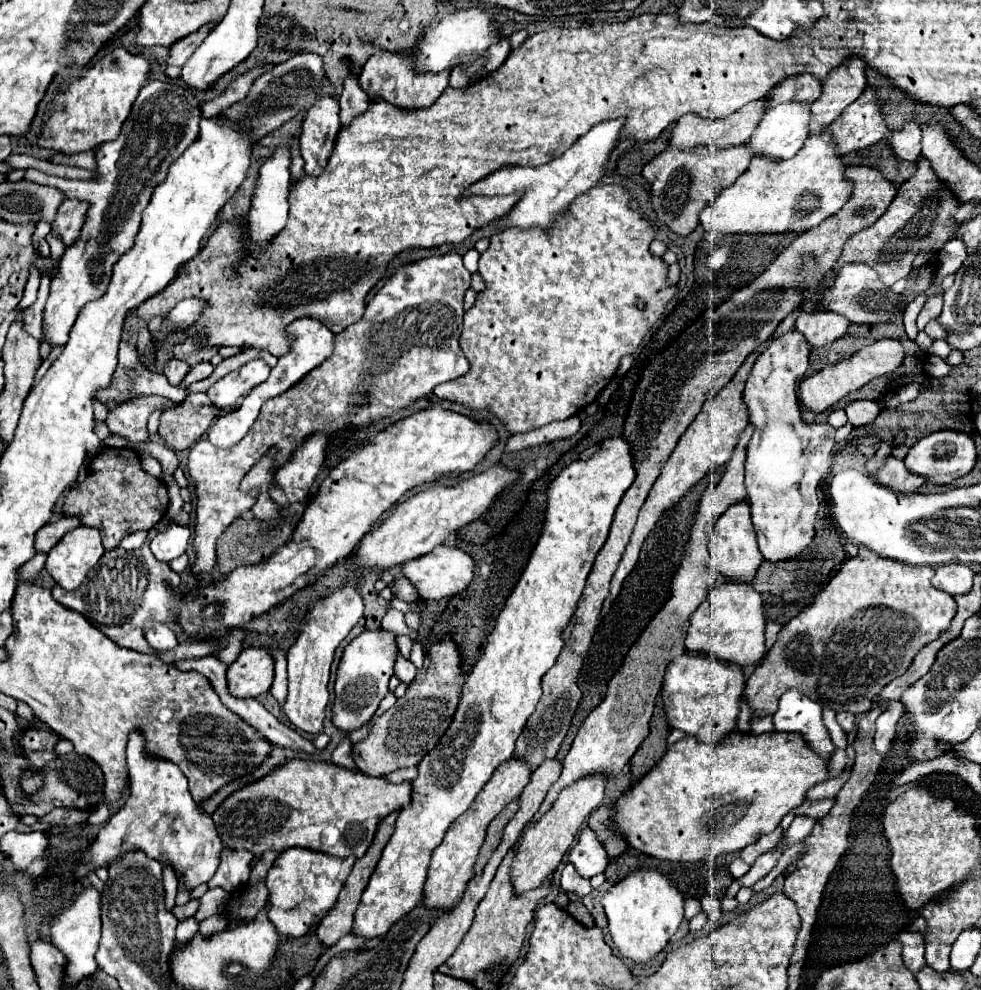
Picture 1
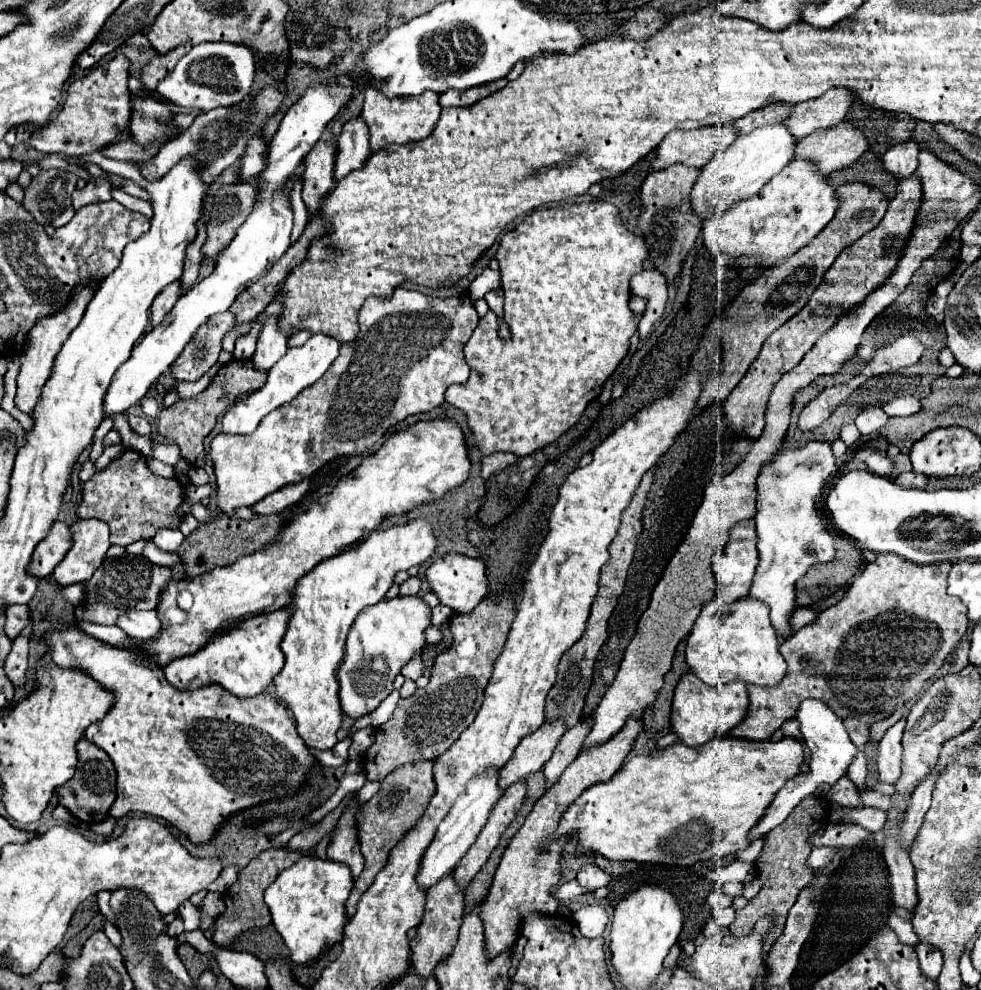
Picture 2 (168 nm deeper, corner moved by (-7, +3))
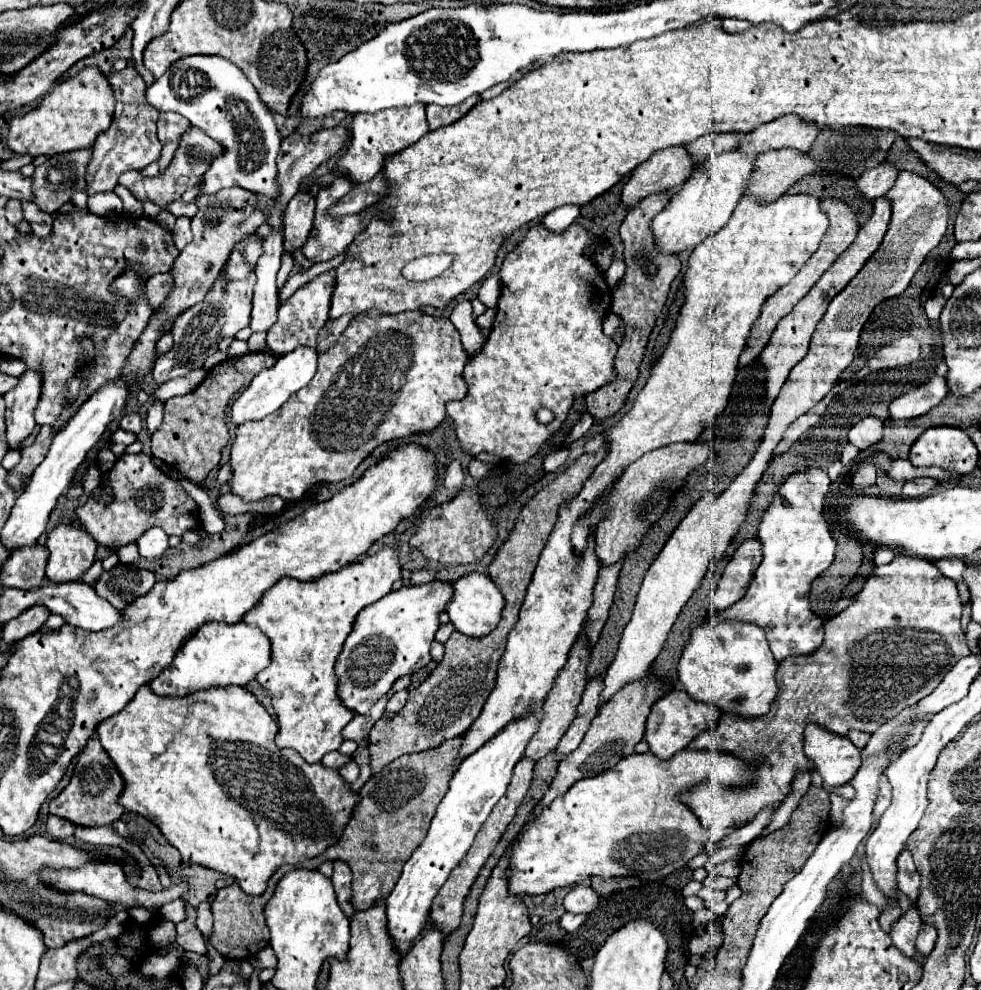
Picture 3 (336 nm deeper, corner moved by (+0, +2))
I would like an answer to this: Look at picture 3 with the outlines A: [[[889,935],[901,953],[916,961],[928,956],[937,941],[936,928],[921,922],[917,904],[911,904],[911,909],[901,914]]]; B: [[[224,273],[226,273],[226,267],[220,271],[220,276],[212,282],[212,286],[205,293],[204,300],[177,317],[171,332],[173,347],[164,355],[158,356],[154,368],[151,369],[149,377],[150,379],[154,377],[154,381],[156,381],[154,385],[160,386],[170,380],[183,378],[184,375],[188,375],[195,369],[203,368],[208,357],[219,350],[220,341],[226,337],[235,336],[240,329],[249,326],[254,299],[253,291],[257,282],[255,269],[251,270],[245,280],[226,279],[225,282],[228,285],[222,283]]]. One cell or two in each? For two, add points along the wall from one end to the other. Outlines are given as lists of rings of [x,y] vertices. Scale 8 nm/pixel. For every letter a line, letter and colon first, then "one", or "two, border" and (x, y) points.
A: two, border (921, 922), (915, 937), (915, 949), (922, 956)
B: one

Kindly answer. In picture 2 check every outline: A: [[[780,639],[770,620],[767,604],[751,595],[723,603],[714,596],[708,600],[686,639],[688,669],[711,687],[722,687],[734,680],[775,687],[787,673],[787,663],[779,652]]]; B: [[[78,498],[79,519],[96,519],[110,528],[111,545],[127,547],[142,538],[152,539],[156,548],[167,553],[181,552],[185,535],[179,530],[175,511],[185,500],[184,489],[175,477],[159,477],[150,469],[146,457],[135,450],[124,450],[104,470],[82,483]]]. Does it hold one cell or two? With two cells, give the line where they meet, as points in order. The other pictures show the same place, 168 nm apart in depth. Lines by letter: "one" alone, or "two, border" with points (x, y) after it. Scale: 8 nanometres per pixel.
A: one
B: two, border (177, 527), (162, 527), (152, 538)

